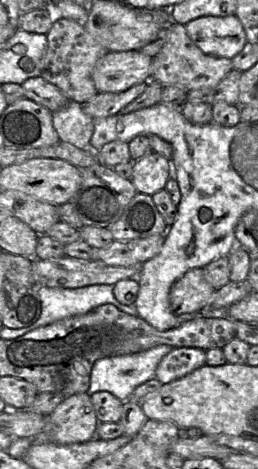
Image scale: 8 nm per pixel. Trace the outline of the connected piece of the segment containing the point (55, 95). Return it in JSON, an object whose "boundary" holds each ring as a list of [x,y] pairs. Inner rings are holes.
{"boundary":[[[41,76],[27,79],[21,84],[24,97],[56,112],[69,103],[68,98]]]}

